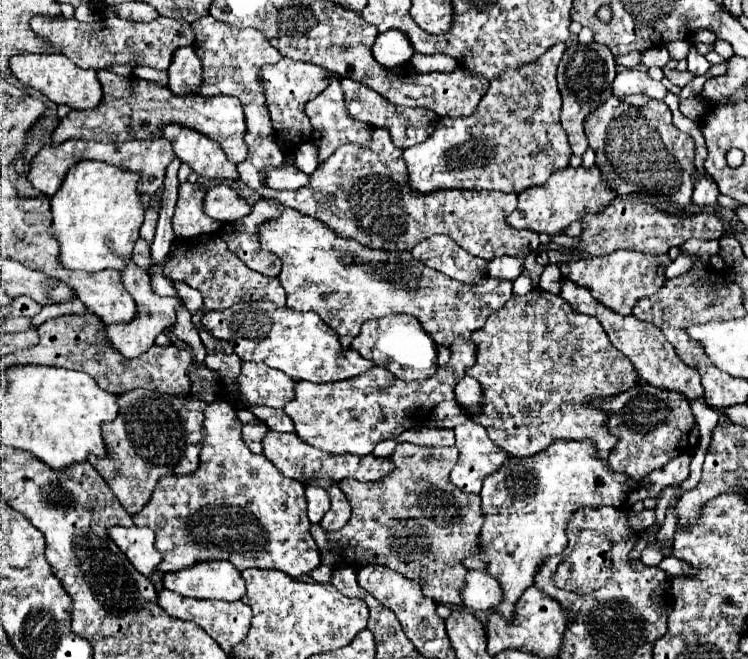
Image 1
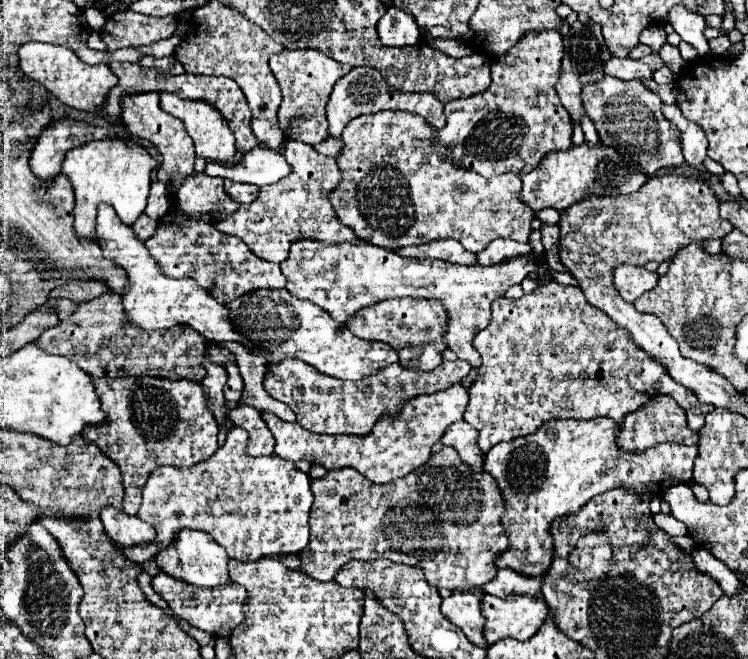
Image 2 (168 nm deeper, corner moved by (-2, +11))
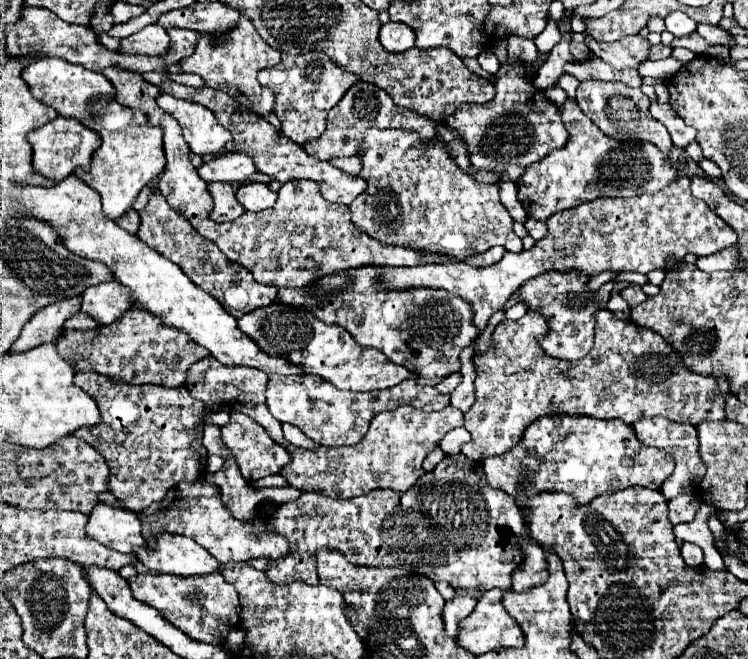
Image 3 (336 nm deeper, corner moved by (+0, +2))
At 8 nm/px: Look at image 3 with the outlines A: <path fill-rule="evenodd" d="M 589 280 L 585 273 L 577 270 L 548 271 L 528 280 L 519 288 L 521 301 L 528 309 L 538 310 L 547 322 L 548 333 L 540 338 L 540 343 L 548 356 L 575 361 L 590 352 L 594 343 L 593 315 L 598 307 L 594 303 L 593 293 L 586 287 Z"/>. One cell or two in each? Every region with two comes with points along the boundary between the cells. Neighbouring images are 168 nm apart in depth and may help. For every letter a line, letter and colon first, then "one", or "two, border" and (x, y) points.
A: one

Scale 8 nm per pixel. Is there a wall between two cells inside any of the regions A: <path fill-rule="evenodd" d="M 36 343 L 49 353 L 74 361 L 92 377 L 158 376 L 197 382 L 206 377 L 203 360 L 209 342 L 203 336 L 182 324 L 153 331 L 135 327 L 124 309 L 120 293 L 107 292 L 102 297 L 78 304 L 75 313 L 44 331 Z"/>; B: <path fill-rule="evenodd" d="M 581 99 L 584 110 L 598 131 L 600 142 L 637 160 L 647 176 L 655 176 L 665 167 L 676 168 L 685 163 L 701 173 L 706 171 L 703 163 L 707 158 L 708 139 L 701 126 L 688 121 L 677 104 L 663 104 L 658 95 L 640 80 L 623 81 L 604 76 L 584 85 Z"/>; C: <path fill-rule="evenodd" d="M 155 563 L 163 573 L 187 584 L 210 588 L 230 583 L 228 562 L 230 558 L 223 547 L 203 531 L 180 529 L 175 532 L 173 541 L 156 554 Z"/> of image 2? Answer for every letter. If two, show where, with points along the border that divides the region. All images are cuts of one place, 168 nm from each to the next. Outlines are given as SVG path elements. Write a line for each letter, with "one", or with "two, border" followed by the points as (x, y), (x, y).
A: one
B: two, border (664, 104), (661, 107), (662, 114), (679, 131), (680, 148), (686, 162)
C: one

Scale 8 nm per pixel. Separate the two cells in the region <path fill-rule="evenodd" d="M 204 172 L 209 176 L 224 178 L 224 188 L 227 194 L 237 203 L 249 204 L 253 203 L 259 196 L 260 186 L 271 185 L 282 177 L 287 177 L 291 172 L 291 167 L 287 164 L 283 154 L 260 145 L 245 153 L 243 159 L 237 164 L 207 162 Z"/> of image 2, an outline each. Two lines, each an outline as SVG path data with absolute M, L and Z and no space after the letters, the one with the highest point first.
M260 145L245 153L243 159L237 164L207 162L204 172L209 176L236 183L264 186L287 177L291 172L291 167L287 164L283 154Z
M224 180L224 188L227 194L240 204L253 203L261 191L260 186L247 183L236 183L230 180Z

